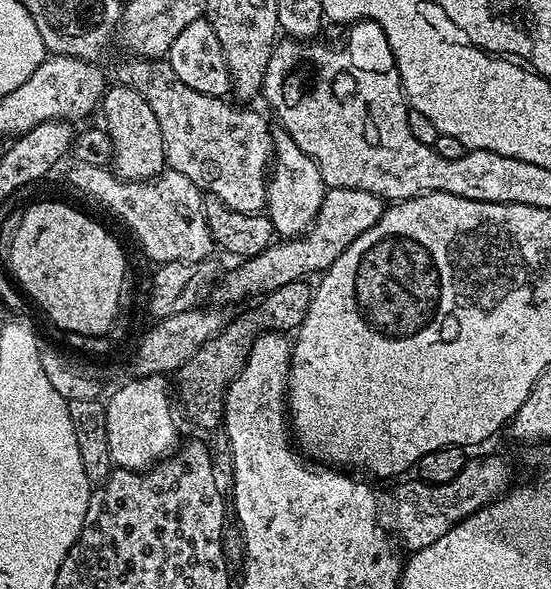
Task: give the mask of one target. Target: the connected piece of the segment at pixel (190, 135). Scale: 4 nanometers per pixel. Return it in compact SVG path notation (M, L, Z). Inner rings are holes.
M131 58L128 64L123 64L119 68L118 79L122 83L127 84L133 90L137 90L137 94L141 94L141 98L145 98L145 102L149 102L149 106L153 106L153 114L157 114L157 126L161 126L161 138L163 139L163 155L165 164L170 171L185 174L185 178L189 178L189 182L193 182L204 193L221 198L221 202L225 202L225 206L229 206L233 210L241 210L242 212L263 212L267 206L267 177L273 153L271 151L271 133L272 125L267 125L267 120L259 112L250 112L250 107L239 106L243 108L234 108L231 104L226 104L226 99L210 96L209 94L201 94L197 90L193 90L193 86L185 86L185 82L181 82L181 78L177 78L177 74L173 74L173 66L165 58L157 60L148 60L146 58Z

